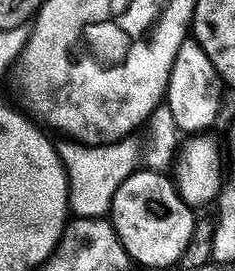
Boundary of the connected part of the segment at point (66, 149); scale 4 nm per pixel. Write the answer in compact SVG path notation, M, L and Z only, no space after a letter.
M128 136L101 148L74 140L65 140L63 144L56 143L55 151L63 159L63 167L67 173L69 210L75 218L102 218L110 215L117 188L121 188L125 179L137 169L139 146L135 140L134 137Z

